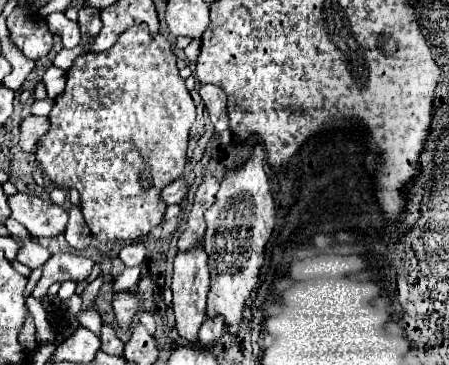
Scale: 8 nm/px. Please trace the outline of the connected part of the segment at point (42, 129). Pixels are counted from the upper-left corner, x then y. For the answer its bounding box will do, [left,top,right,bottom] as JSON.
[19,115,49,151]

